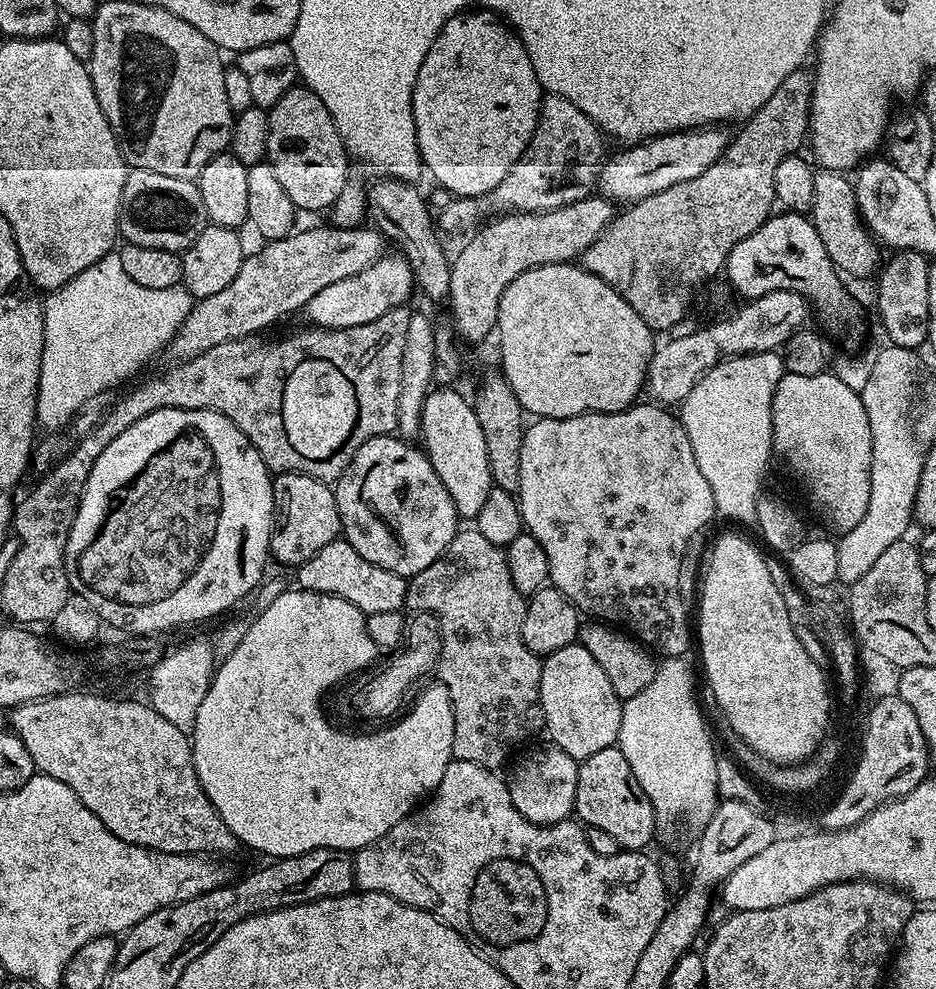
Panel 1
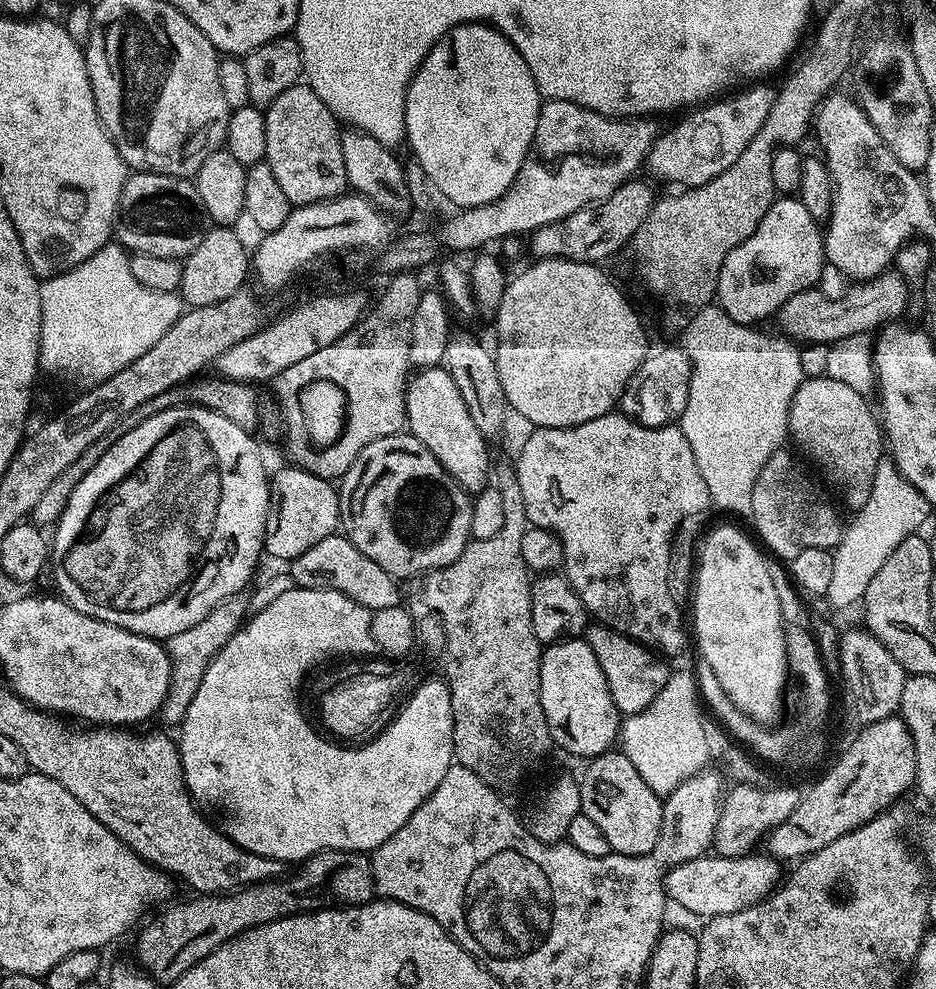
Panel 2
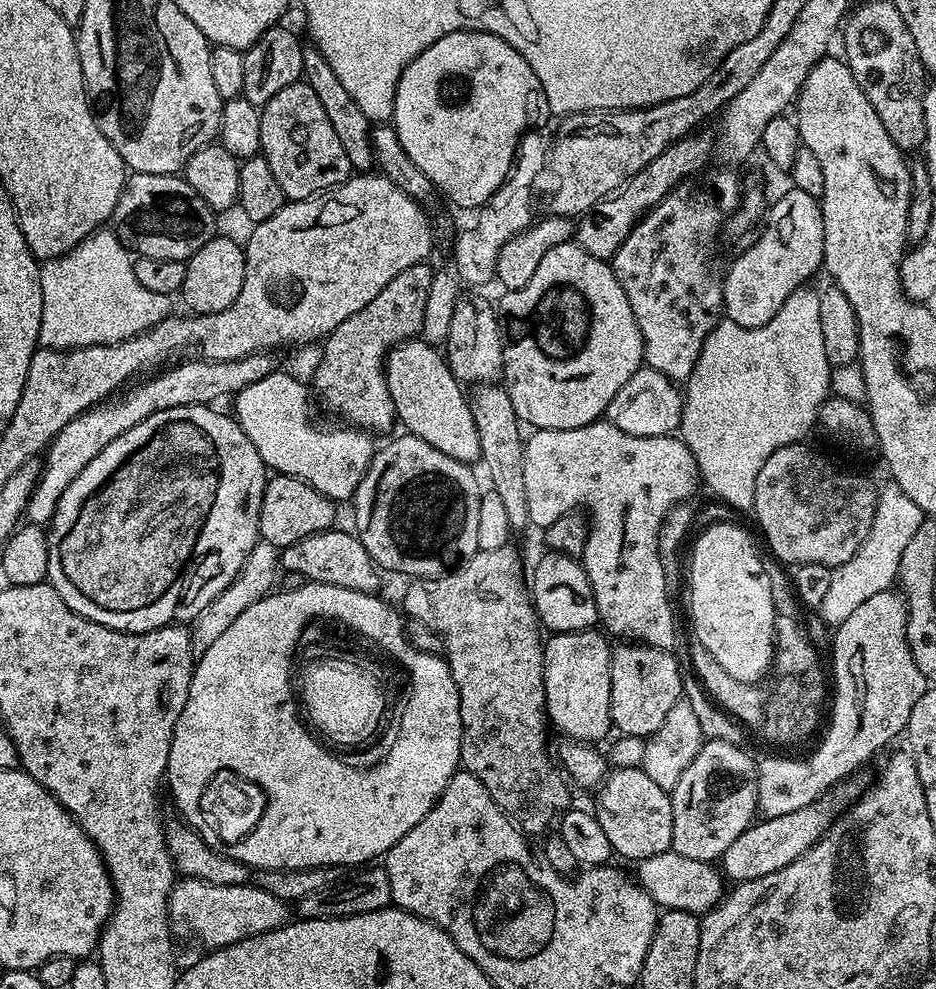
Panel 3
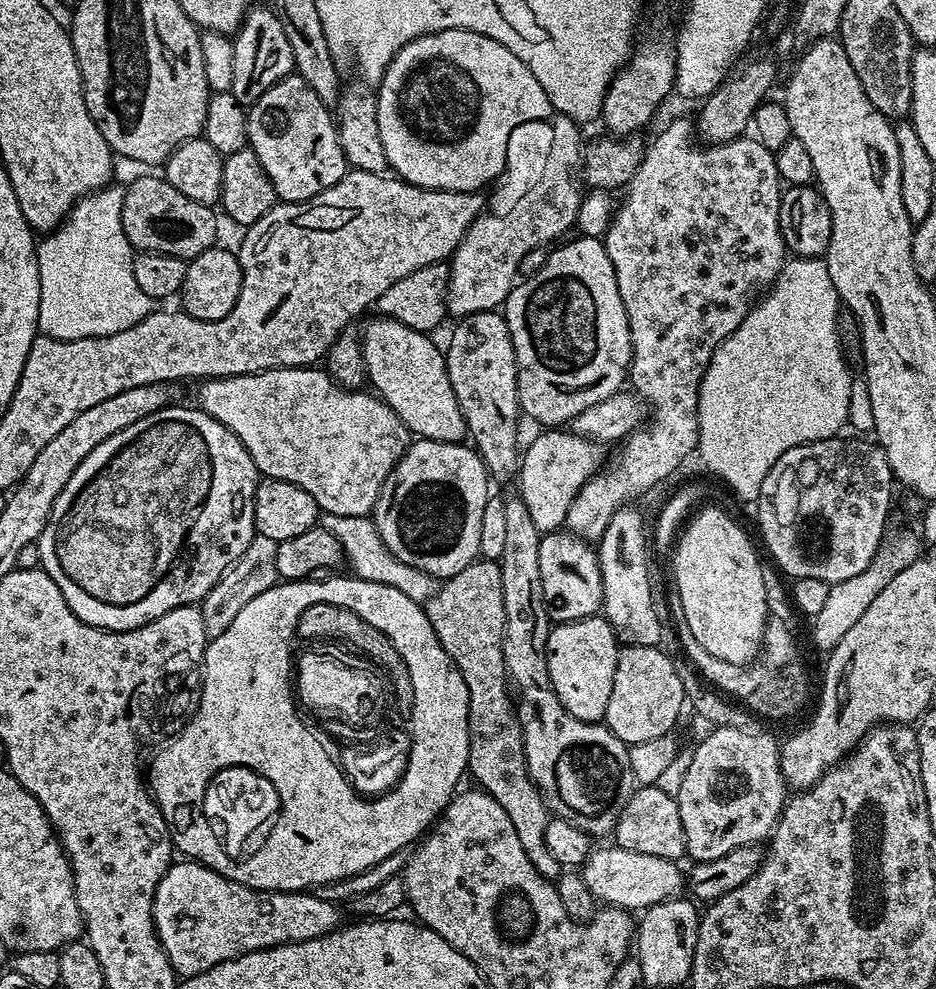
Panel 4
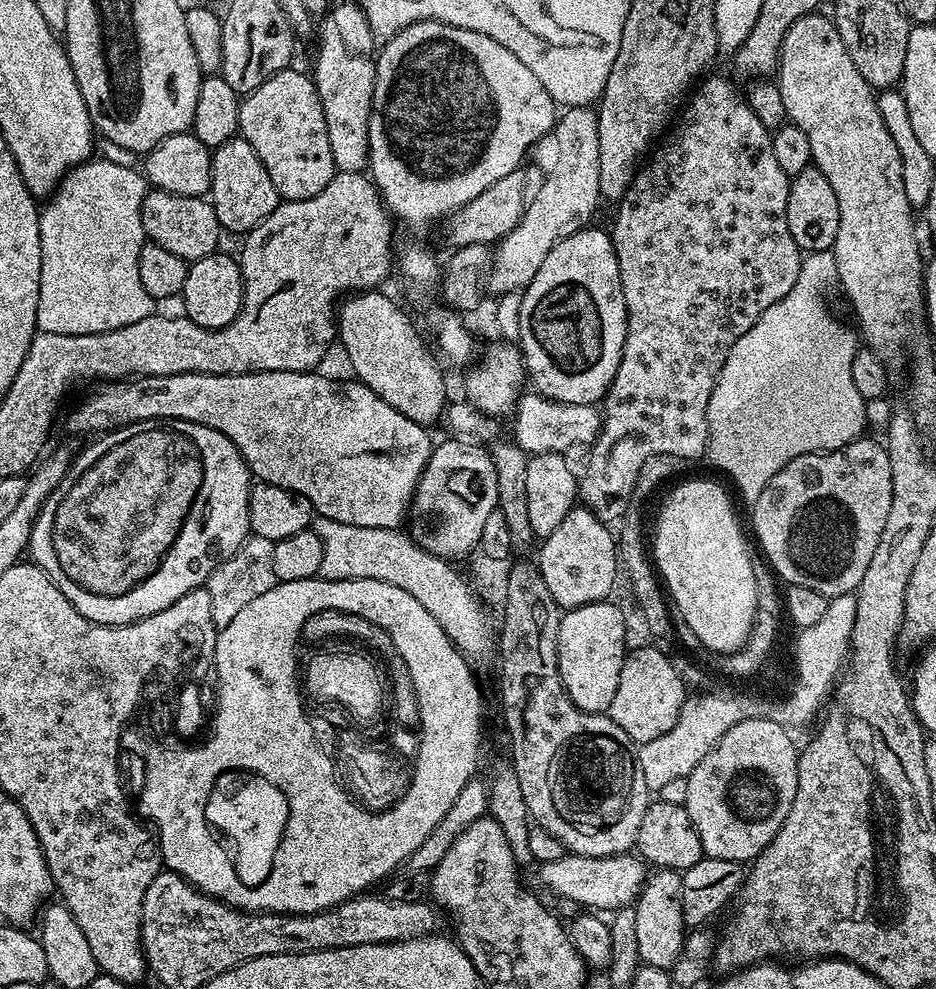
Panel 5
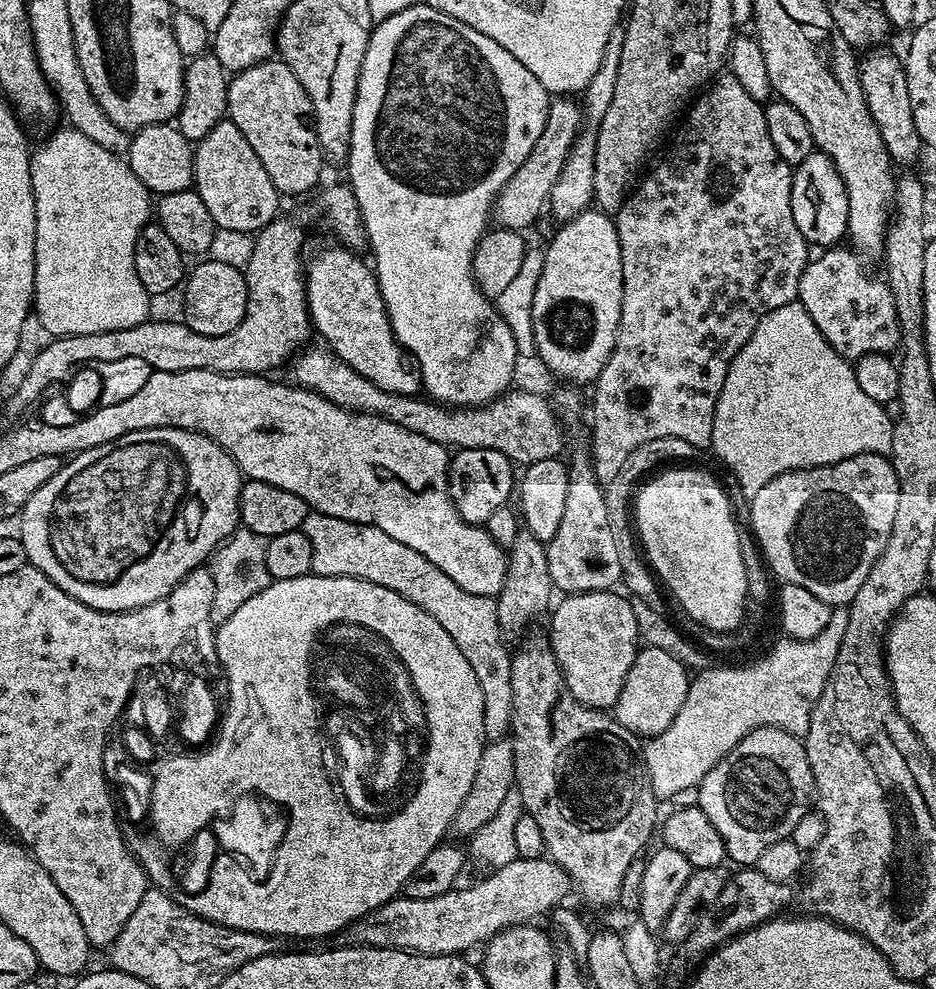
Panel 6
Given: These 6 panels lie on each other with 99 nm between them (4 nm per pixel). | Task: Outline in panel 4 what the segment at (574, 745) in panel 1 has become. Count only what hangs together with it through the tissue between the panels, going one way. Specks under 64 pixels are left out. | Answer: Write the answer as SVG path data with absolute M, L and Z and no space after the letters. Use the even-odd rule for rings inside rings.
M603 615L587 616L569 624L556 624L548 634L548 673L554 686L554 694L558 694L558 702L587 724L603 721L606 706L610 703L610 690L614 686L614 670L618 666L618 654L621 645L616 638L616 631L605 620Z

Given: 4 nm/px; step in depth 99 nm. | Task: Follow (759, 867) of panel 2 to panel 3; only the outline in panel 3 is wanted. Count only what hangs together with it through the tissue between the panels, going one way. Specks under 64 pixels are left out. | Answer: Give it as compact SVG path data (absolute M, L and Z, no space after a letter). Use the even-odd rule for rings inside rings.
M669 850L639 861L635 868L635 879L650 894L652 901L664 910L703 914L716 907L726 895L726 880L721 869L707 860L682 858L682 854Z

